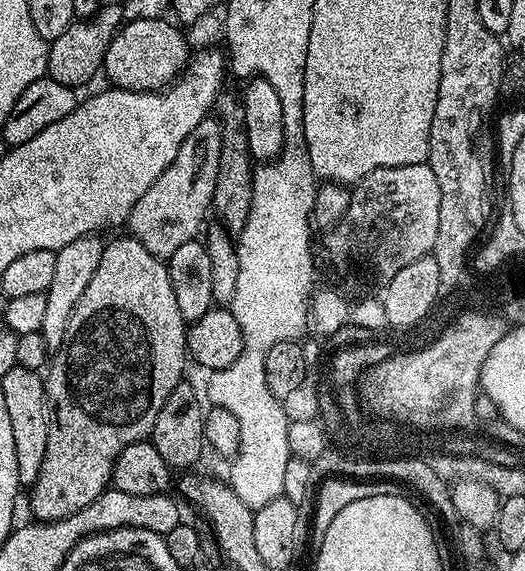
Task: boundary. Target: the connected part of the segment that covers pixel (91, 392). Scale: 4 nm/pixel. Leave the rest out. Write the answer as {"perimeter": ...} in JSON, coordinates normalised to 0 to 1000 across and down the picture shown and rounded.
{"perimeter":[[[234,410],[223,420],[206,420],[194,438],[194,459],[187,459],[187,473],[179,473],[179,487],[171,487],[171,501],[164,501],[164,515],[149,522],[149,536],[141,536],[141,550],[133,550],[133,571],[126,578],[126,592],[118,606],[105,611],[84,658],[84,706],[91,716],[91,765],[88,767],[88,802],[80,802],[80,823],[72,823],[72,837],[57,851],[61,862],[61,897],[70,912],[97,914],[116,911],[156,886],[171,886],[187,865],[194,865],[213,846],[217,809],[240,781],[265,771],[282,771],[293,753],[293,739],[301,739],[301,718],[316,711],[316,697],[352,664],[350,630],[358,615],[358,585],[354,564],[347,557],[347,543],[339,543],[339,527],[331,522],[331,501],[324,494],[324,480],[314,457],[305,455],[270,424],[263,424],[250,410]]]}

